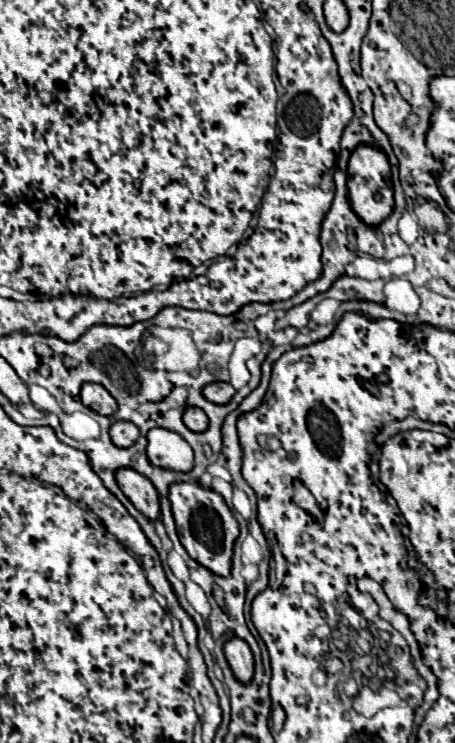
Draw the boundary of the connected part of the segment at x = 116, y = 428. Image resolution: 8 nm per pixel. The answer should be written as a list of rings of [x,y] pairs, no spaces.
[[[116,421],[110,427],[110,437],[112,437],[114,445],[130,447],[140,437],[140,429],[134,423],[130,423],[130,421]]]

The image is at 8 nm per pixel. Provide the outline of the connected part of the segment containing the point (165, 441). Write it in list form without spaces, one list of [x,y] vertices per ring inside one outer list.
[[[154,427],[148,431],[146,437],[148,437],[146,455],[152,465],[164,469],[176,469],[176,471],[192,469],[194,453],[180,433],[164,427]]]

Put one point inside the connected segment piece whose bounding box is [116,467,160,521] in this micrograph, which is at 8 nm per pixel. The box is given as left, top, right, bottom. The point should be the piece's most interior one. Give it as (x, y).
(136, 487)

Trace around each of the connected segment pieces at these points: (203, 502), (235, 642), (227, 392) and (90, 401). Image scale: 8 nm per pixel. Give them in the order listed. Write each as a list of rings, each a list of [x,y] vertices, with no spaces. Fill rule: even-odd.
[[[178,481],[170,485],[168,499],[172,505],[172,515],[176,519],[180,541],[186,547],[188,555],[200,565],[208,567],[212,573],[228,577],[232,547],[238,537],[238,521],[230,507],[224,503],[224,497],[212,489],[204,489],[200,483]]]
[[[232,637],[224,645],[224,653],[226,653],[226,659],[228,659],[234,675],[242,683],[248,683],[254,675],[254,657],[250,651],[250,645],[240,637]]]
[[[216,381],[216,383],[208,383],[204,389],[202,389],[204,397],[212,403],[228,403],[232,399],[232,395],[236,393],[236,389],[230,385],[230,383],[224,383],[224,381]]]
[[[84,383],[80,391],[80,399],[86,407],[90,407],[100,415],[112,415],[118,409],[116,399],[98,383]]]

